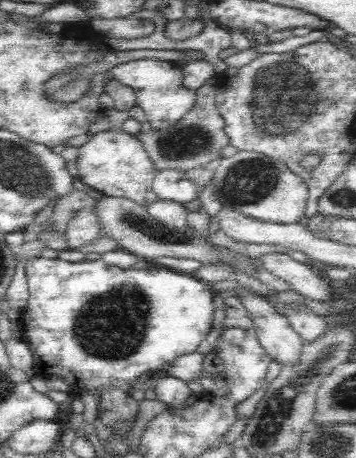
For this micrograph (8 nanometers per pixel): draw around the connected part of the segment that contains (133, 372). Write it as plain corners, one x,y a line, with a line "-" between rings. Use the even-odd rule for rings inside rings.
43,257
29,258
26,265
27,282
29,283
29,301
27,307
20,314
18,323
21,328
21,339
23,343
29,346
33,352
33,358
36,359
37,371
44,377
62,377
69,383
72,390
83,391
83,389
91,389
91,387
98,387
102,391
98,402
98,418
101,423
105,423
107,427
118,427
118,431
122,433
123,437
127,436
128,429
123,426
127,419
135,419
138,412
138,402
127,395
127,390
131,389
136,383
136,379
147,373
147,371
161,370
171,364
177,357
197,351
197,347
205,341
207,335
213,328
213,320
216,307
213,305
213,297
215,291
209,285
201,282
196,277
189,274
173,273
169,269
120,269
106,265
102,259
97,261
81,261
80,263
68,263
63,259
43,259
-
111,323
119,323
119,327
111,333

